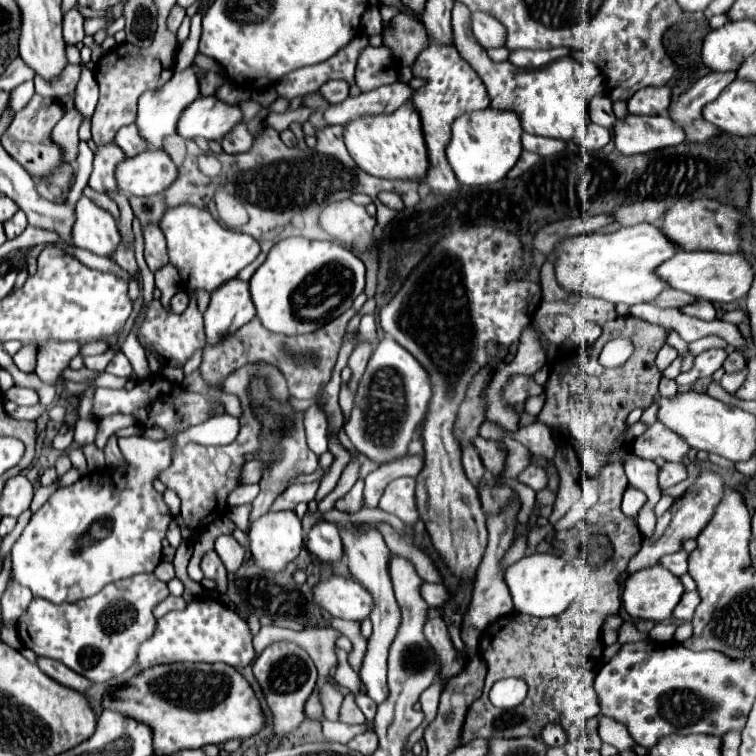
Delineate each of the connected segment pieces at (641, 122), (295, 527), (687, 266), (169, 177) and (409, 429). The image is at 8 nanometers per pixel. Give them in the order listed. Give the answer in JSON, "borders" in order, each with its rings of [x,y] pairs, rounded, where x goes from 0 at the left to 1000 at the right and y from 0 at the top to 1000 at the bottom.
{"borders":[[[[839,153],[817,156],[812,164],[812,193],[817,201],[852,204],[878,193],[905,188],[905,175],[884,153]]],[[[354,677],[344,683],[341,688],[333,690],[331,698],[331,730],[336,738],[336,746],[347,754],[354,757],[373,757],[384,743],[389,743],[402,725],[402,712],[399,712],[399,693],[397,685],[386,677]]],[[[931,331],[899,333],[889,339],[884,347],[878,347],[868,360],[886,376],[886,381],[952,402],[966,402],[976,394],[984,394],[997,368],[997,352],[989,344],[989,336],[984,333],[974,333],[974,336],[952,336],[952,333],[931,333]]],[[[193,198],[180,209],[167,209],[153,222],[159,254],[169,259],[204,259],[228,246],[235,222],[217,198]]],[[[508,444],[484,484],[468,524],[468,540],[455,569],[466,587],[497,611],[532,606],[545,582],[548,566],[561,556],[566,529],[571,524],[563,489],[534,463],[519,444]]]]}

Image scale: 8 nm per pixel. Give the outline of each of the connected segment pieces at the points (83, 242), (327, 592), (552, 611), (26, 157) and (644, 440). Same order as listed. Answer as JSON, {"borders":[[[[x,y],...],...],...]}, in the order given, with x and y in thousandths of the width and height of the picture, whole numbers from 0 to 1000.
{"borders":[[[[106,259],[98,272],[98,299],[95,299],[95,320],[103,328],[114,328],[130,339],[143,339],[159,320],[159,310],[153,304],[151,286],[124,270],[116,259]]],[[[437,762],[429,770],[421,770],[415,778],[415,794],[431,804],[439,815],[455,820],[484,820],[492,810],[495,794],[487,780],[466,765]]],[[[706,730],[701,735],[693,735],[683,746],[672,749],[667,759],[677,796],[680,796],[680,807],[688,812],[709,815],[709,817],[738,815],[757,796],[757,788],[759,788],[754,775],[757,759],[759,759],[759,751],[733,733]]],[[[45,124],[45,130],[37,135],[37,140],[19,153],[16,164],[3,177],[5,198],[21,214],[26,214],[26,220],[32,220],[42,233],[53,235],[58,230],[66,230],[74,220],[82,217],[79,196],[66,185],[66,175],[69,175],[69,169],[74,167],[74,161],[82,153],[85,153],[85,146],[82,146],[82,138],[77,138],[77,132],[71,132],[71,130],[53,130],[50,124]]],[[[865,558],[836,585],[836,598],[847,606],[876,603],[884,611],[902,611],[910,598],[910,587],[902,579],[894,579],[894,574],[889,574],[881,563],[873,563],[873,558]]]]}

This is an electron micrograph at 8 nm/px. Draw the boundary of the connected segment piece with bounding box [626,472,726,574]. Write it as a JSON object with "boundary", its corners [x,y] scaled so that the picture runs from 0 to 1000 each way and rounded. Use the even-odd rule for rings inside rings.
{"boundary":[[[931,624],[913,646],[905,656],[899,656],[873,685],[870,685],[870,693],[868,693],[868,701],[860,712],[852,712],[849,717],[849,725],[847,730],[836,738],[836,743],[831,746],[831,757],[841,757],[841,754],[849,754],[849,751],[857,751],[857,749],[865,749],[876,735],[881,733],[889,733],[889,730],[897,730],[902,728],[902,717],[910,714],[910,712],[923,712],[923,706],[937,696],[937,690],[942,688],[944,677],[947,677],[947,669],[952,667],[955,656],[958,656],[958,632],[947,624]]]}

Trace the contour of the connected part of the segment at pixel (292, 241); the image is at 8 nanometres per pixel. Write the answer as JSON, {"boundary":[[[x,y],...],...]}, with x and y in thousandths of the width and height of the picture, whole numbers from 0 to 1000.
{"boundary":[[[378,315],[368,320],[357,333],[352,347],[331,368],[331,392],[339,405],[339,418],[344,421],[352,437],[376,444],[399,444],[413,442],[444,423],[460,407],[466,407],[468,394],[481,386],[481,347],[455,325],[444,320],[418,320],[407,315]]]}

